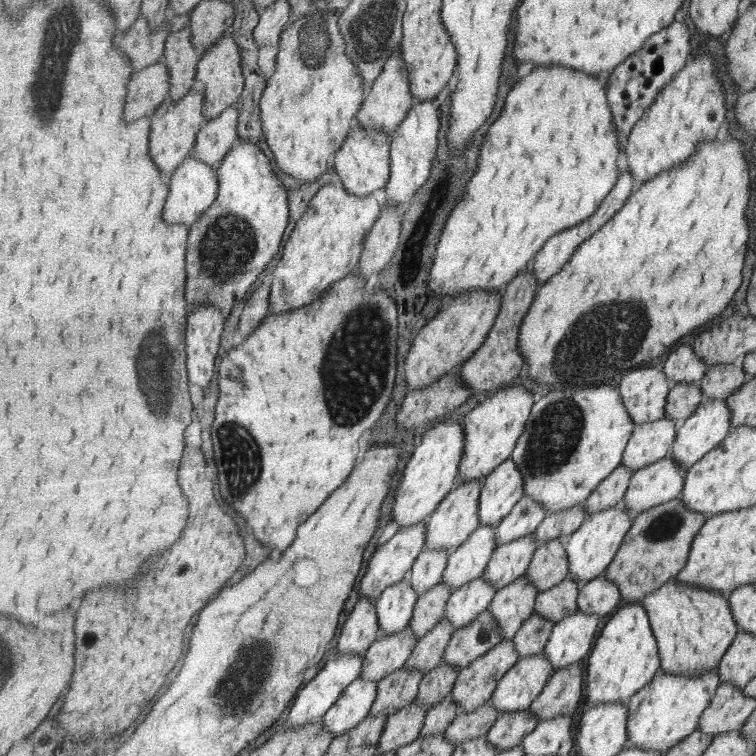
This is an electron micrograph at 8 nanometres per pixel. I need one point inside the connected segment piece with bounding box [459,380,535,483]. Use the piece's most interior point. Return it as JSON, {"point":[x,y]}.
{"point":[493,428]}

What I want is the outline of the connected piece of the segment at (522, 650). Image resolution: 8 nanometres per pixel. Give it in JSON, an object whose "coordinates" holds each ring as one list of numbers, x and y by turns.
{"coordinates":[[537,612,529,620,523,623,522,630,515,635,515,647,519,652,519,657,533,657,546,650,555,623,549,619,539,617]]}

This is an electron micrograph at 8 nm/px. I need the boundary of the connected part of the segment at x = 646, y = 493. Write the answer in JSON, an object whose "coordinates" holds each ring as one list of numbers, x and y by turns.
{"coordinates":[[669,454,634,473,624,497,624,506,635,521,646,510,675,500,682,492,684,482,685,471]]}

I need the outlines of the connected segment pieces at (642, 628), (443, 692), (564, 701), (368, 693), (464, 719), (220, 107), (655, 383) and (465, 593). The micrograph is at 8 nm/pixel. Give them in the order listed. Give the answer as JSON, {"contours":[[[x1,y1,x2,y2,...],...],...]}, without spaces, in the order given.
{"contours":[[[624,603,605,624,589,655,587,698,593,704,628,702,650,685,661,669,658,640,654,636,647,610,640,603]],[[443,660,435,671,424,676,416,698,418,704,431,709,435,704,445,700,453,692,459,674,460,672,454,666]],[[581,661,554,672,543,693,530,706,539,722,557,718,560,714,575,714,583,698,583,664]],[[359,678,355,680,339,700,328,710,323,725,334,736,340,736,359,726,370,715,378,697,379,683]],[[492,701,480,706,473,712,460,712,453,724,445,732,445,737,455,744,455,748,467,740,486,736,497,722,500,712,492,705]],[[228,35,219,39,207,52,203,54,197,71,197,84,204,87,204,114,207,120,217,118,224,110,229,109,244,93,246,78,243,74,242,52,235,37]],[[635,368,625,374,618,389,636,424,657,422,665,418,671,388,663,371,657,368]],[[480,576,467,585,452,591,446,617,457,631,473,624,479,615,490,608,498,588,486,576]]]}

